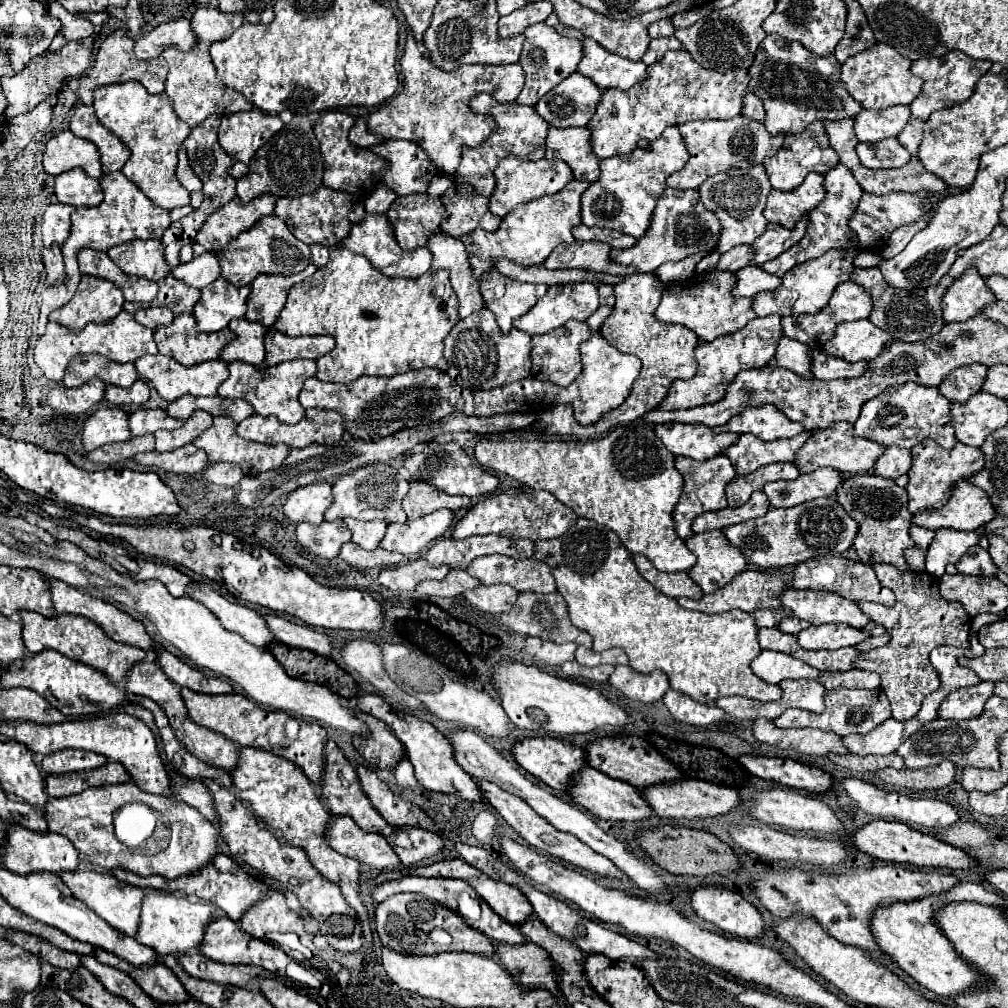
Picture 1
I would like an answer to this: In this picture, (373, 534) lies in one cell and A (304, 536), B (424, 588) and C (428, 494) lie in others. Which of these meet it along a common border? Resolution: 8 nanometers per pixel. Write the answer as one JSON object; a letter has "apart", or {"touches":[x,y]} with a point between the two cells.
{"A":{"touches":[347,528]},"B":"apart","C":"apart"}

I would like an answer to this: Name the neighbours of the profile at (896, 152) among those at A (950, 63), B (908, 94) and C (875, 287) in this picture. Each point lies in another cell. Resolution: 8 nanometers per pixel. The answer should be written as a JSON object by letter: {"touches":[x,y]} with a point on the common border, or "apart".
{"A":{"touches":[903,146]},"B":"apart","C":"apart"}

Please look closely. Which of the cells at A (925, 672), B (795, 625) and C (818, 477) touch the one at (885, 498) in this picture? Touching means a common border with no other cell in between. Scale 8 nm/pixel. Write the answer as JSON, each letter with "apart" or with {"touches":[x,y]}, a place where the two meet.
{"A":{"touches":[892,564]},"B":"apart","C":{"touches":[839,486]}}

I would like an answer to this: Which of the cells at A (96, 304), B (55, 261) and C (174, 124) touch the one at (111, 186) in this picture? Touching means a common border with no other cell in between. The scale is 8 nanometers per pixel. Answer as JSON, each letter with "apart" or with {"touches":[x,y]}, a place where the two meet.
{"A":{"touches":[69,299]},"B":{"touches":[65,270]},"C":{"touches":[142,192]}}

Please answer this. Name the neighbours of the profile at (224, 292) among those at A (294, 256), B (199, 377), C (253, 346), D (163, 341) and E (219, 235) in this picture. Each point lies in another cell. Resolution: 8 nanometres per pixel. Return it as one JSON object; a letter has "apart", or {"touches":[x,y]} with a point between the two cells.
{"A":{"touches":[233,284]},"B":"apart","C":{"touches":[233,319]},"D":{"touches":[204,331]},"E":"apart"}

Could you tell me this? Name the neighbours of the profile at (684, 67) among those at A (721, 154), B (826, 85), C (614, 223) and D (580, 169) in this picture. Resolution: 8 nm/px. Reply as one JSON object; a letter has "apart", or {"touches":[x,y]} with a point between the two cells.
{"A":{"touches":[709,118]},"B":{"touches":[748,79]},"C":{"touches":[618,155]},"D":{"touches":[590,144]}}

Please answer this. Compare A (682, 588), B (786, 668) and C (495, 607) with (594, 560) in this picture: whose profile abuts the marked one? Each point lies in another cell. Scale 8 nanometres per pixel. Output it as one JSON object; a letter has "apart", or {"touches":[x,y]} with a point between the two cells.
{"A":{"touches":[649,581]},"B":{"touches":[756,675]},"C":"apart"}

